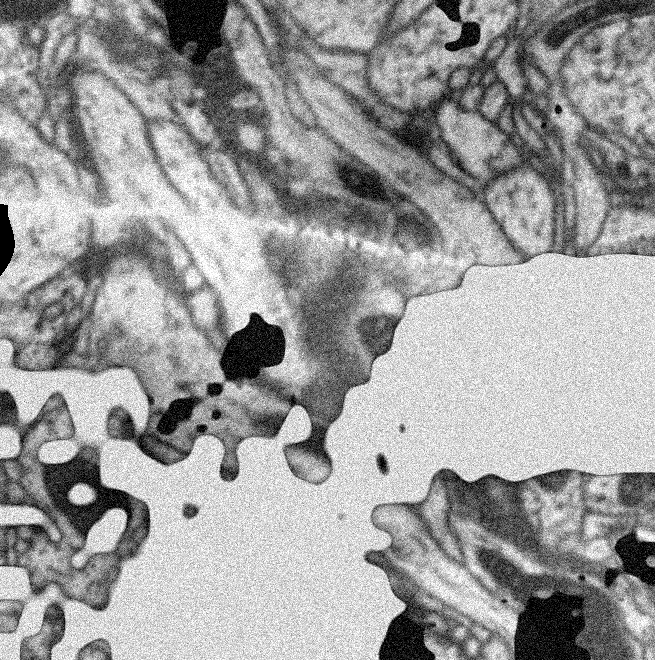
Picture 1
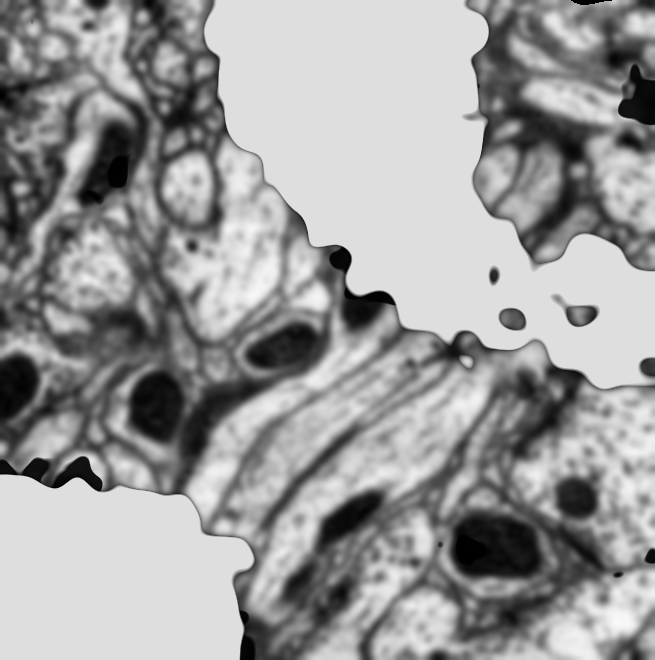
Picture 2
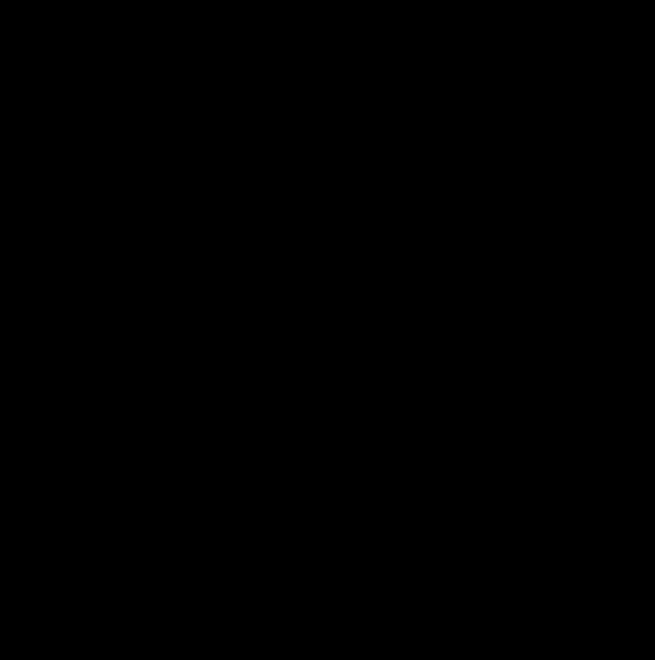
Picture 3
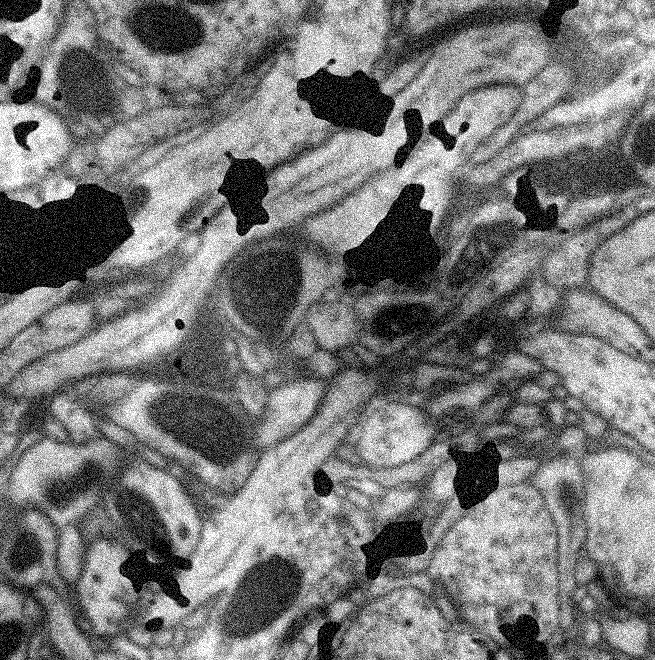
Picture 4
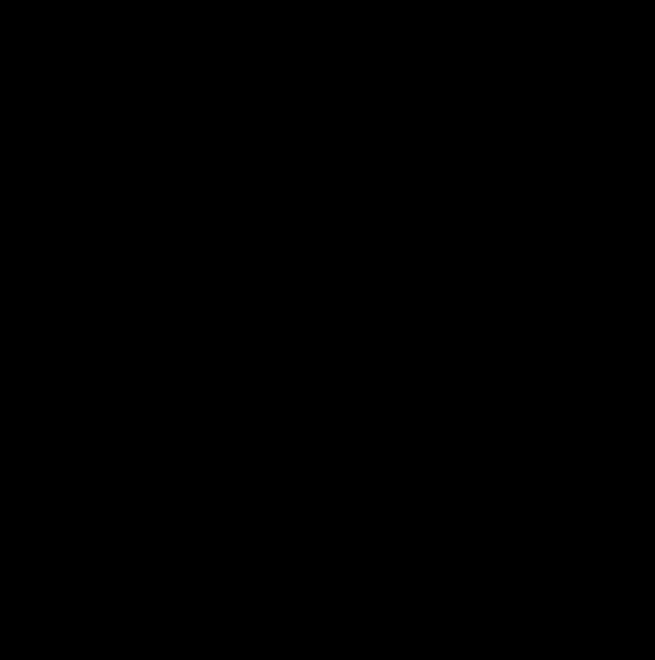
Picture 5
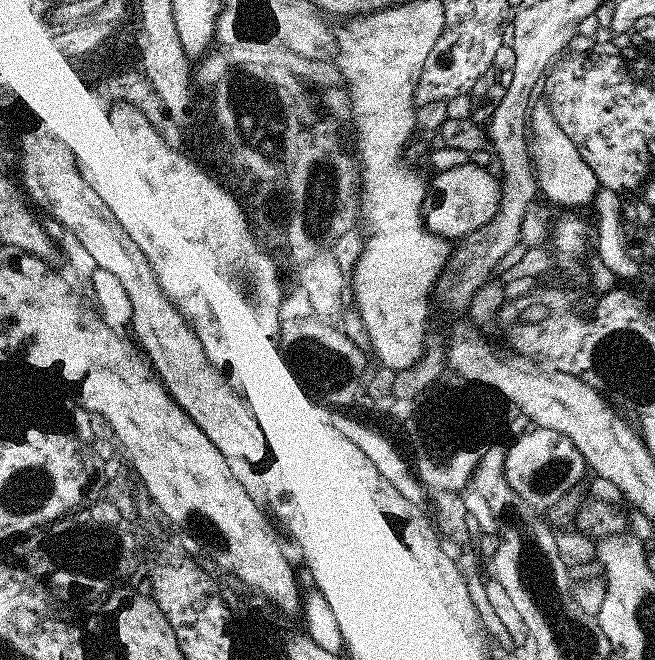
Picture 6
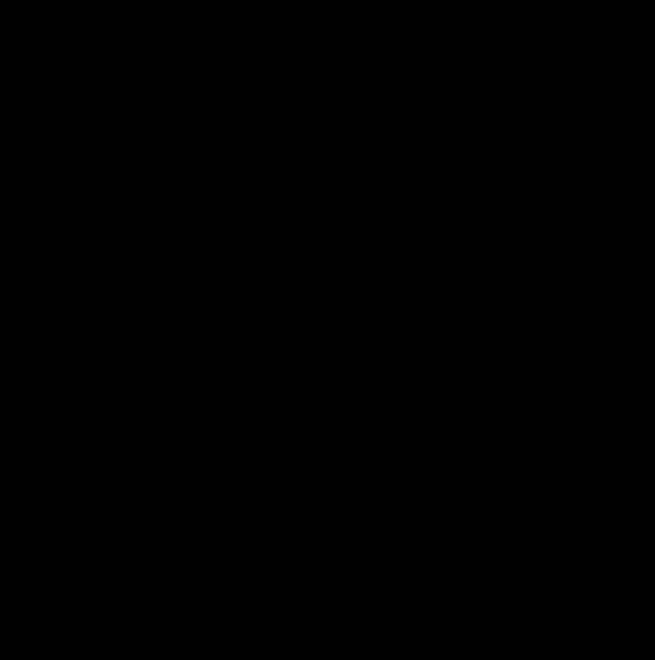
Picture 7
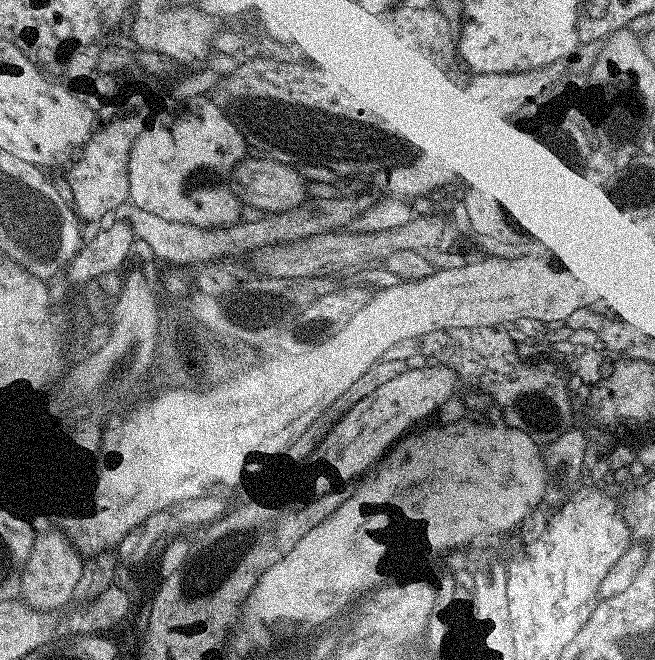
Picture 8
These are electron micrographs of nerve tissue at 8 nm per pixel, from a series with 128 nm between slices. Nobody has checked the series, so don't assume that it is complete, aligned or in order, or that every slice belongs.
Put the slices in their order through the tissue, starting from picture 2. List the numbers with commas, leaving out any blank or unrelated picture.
2, 6, 4, 1, 8

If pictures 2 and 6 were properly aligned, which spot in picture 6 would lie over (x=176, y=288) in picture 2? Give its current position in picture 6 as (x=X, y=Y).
(x=453, y=276)

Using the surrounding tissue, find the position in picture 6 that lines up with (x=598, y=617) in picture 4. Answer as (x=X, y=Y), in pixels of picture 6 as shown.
(x=640, y=12)

